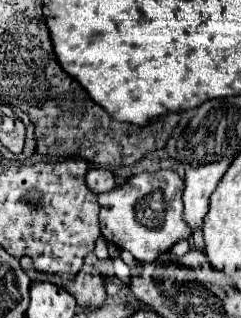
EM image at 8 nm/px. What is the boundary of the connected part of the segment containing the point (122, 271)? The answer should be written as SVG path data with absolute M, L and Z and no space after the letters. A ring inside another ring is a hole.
M120 256L111 258L111 261L114 267L115 276L125 284L128 284L132 275L130 268L124 263Z

